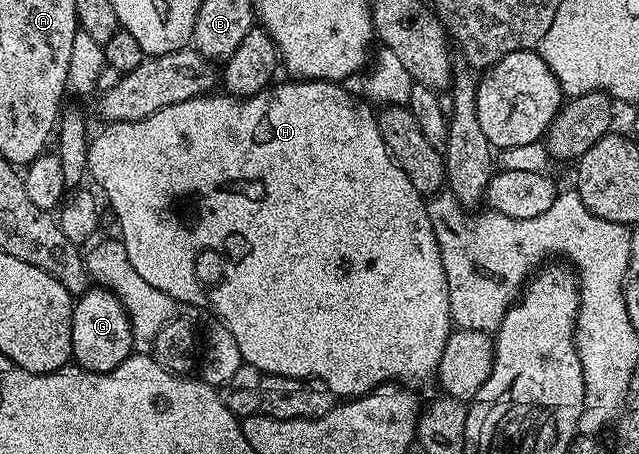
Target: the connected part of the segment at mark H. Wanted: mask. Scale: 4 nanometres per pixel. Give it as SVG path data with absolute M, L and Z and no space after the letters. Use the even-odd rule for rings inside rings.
M288 79L285 85L279 83L273 84L264 90L263 93L253 97L245 97L243 100L233 99L231 96L212 97L216 95L201 95L193 97L191 101L183 101L177 105L166 107L154 115L150 115L141 121L113 121L105 124L104 130L100 134L93 136L88 142L88 173L93 177L102 188L108 192L108 201L112 204L112 213L116 216L116 221L120 224L119 236L124 242L128 258L134 263L134 269L152 287L167 291L172 298L180 299L184 289L191 285L196 285L200 281L200 273L220 273L220 282L209 291L208 297L212 300L212 305L216 308L217 318L222 319L222 324L238 339L238 349L240 351L240 360L243 364L252 365L260 370L261 374L277 373L287 377L302 377L305 379L315 379L330 391L336 393L337 398L351 399L360 397L368 393L371 389L377 389L379 385L385 383L412 383L408 381L420 381L423 377L428 377L437 372L440 368L442 351L448 342L448 336L454 332L452 316L450 315L450 303L448 302L448 284L446 283L446 271L442 263L440 248L436 242L436 236L432 230L432 224L428 218L428 206L425 198L416 190L414 183L406 175L406 171L396 162L392 152L386 147L382 135L378 131L373 110L368 110L366 106L359 105L350 94L344 90L345 86L340 83L333 83L323 79L315 81L305 81L303 79Z

